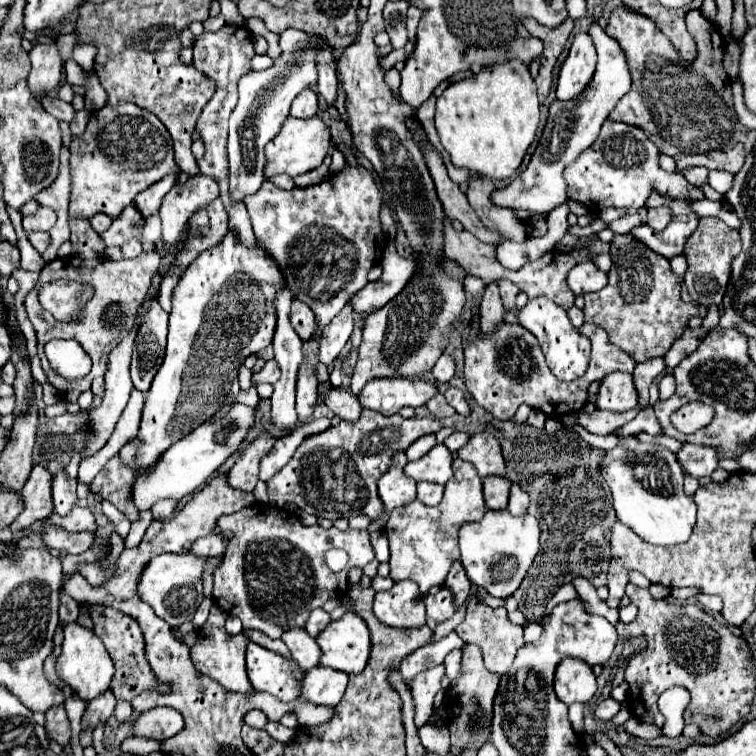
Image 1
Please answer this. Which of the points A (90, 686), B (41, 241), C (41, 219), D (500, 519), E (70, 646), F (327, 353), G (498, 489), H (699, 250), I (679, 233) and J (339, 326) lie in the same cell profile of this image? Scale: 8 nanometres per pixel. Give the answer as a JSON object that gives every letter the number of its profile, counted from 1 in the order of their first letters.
{"A":1,"B":2,"C":3,"D":4,"E":1,"F":5,"G":6,"H":7,"I":8,"J":5}

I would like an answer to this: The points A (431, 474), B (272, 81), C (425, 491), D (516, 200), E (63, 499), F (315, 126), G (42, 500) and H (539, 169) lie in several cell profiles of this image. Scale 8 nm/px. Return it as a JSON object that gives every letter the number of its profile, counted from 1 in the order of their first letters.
{"A":1,"B":2,"C":3,"D":4,"E":5,"F":6,"G":7,"H":4}

